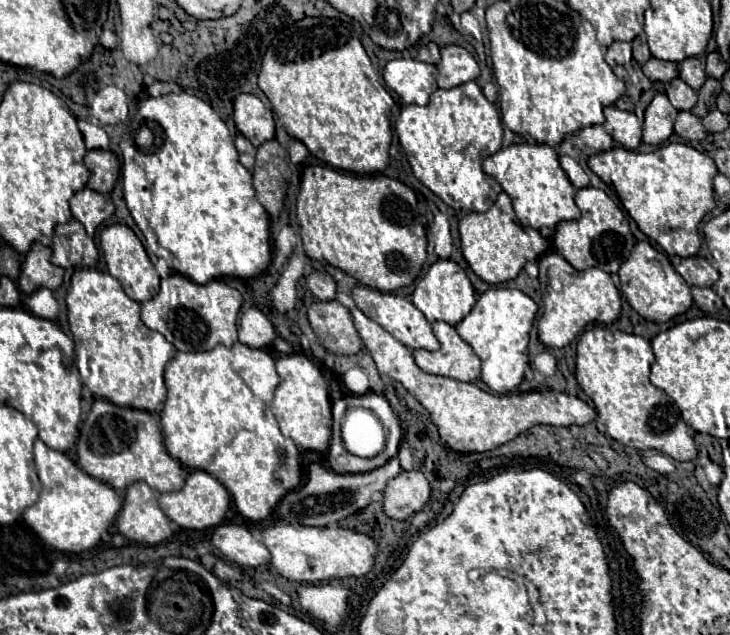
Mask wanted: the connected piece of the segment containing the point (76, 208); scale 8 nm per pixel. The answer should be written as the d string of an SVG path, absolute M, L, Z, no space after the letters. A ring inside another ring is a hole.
M84 187L70 199L70 209L74 219L78 219L88 235L94 235L96 227L114 215L114 203L110 197Z

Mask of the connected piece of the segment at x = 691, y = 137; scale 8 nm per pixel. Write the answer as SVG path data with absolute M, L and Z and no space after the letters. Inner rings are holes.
M680 111L674 121L674 131L686 141L700 141L706 137L706 129L700 117L692 115L690 111Z

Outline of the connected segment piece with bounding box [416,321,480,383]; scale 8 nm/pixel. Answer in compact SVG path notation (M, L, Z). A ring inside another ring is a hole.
M444 321L432 323L434 335L440 341L438 351L416 351L416 363L430 375L444 375L458 381L472 383L480 377L480 359L472 347L456 333L456 329Z

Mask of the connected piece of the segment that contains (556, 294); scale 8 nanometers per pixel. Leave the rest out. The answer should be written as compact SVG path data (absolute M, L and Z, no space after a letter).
M548 253L538 261L538 269L540 269L540 293L542 293L542 301L544 301L544 315L538 323L538 337L546 347L566 347L568 343L572 343L588 325L600 323L600 325L608 325L614 323L620 315L620 291L616 289L616 285L612 283L612 277L608 273L604 273L598 267L586 269L586 271L576 271L562 255L558 253Z

